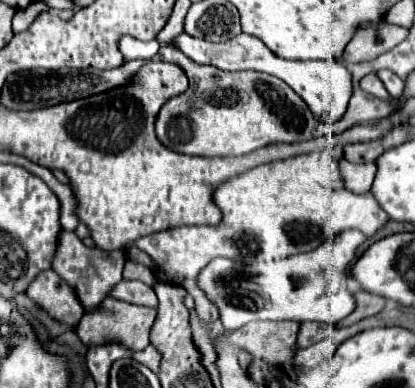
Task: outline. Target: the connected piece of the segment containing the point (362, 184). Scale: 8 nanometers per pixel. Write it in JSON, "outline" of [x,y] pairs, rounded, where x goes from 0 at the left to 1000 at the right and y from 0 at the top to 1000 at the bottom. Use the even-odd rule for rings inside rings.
{"outline":[[[817,407],[817,443],[827,459],[827,474],[836,490],[855,495],[855,500],[880,500],[889,495],[908,428],[904,418],[889,423],[846,423],[831,407]]]}

